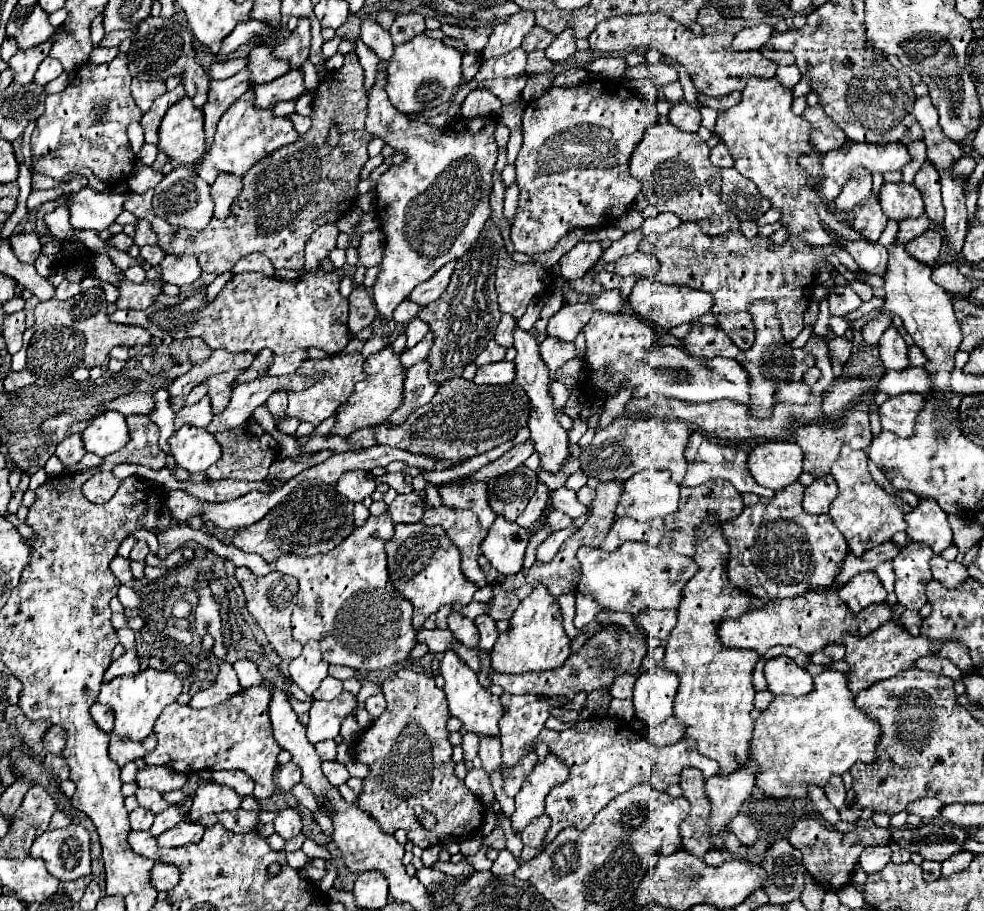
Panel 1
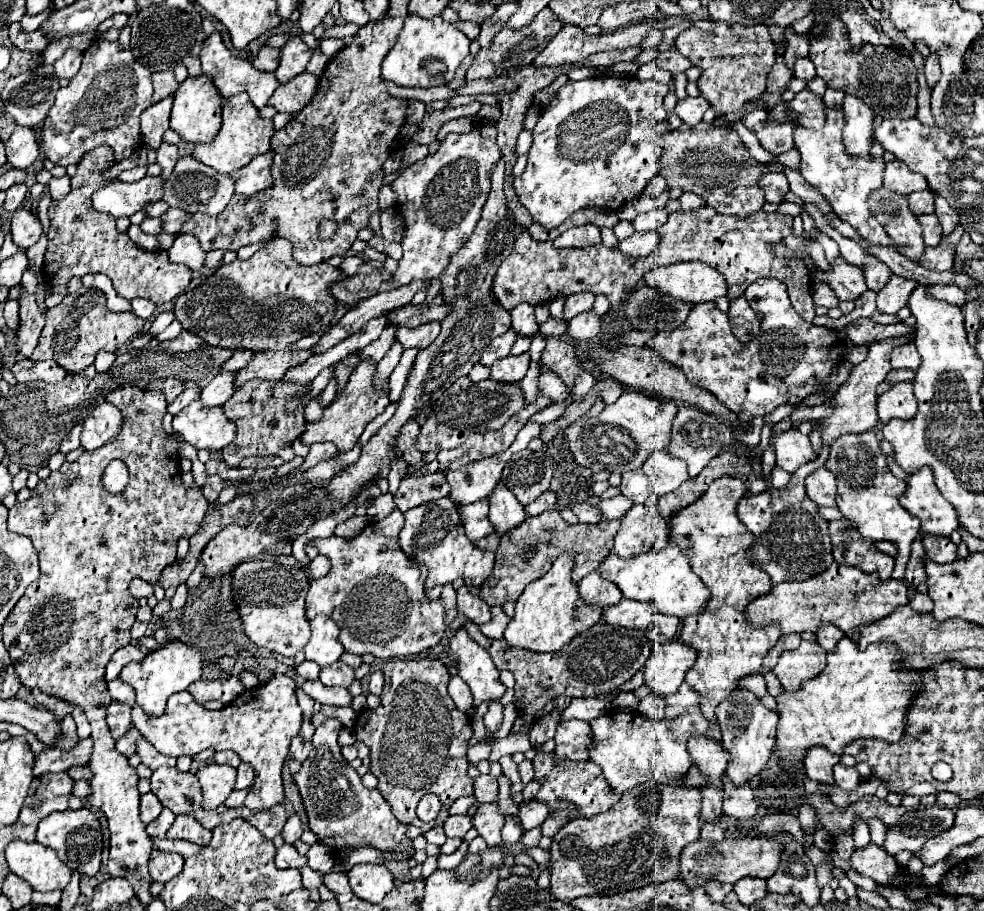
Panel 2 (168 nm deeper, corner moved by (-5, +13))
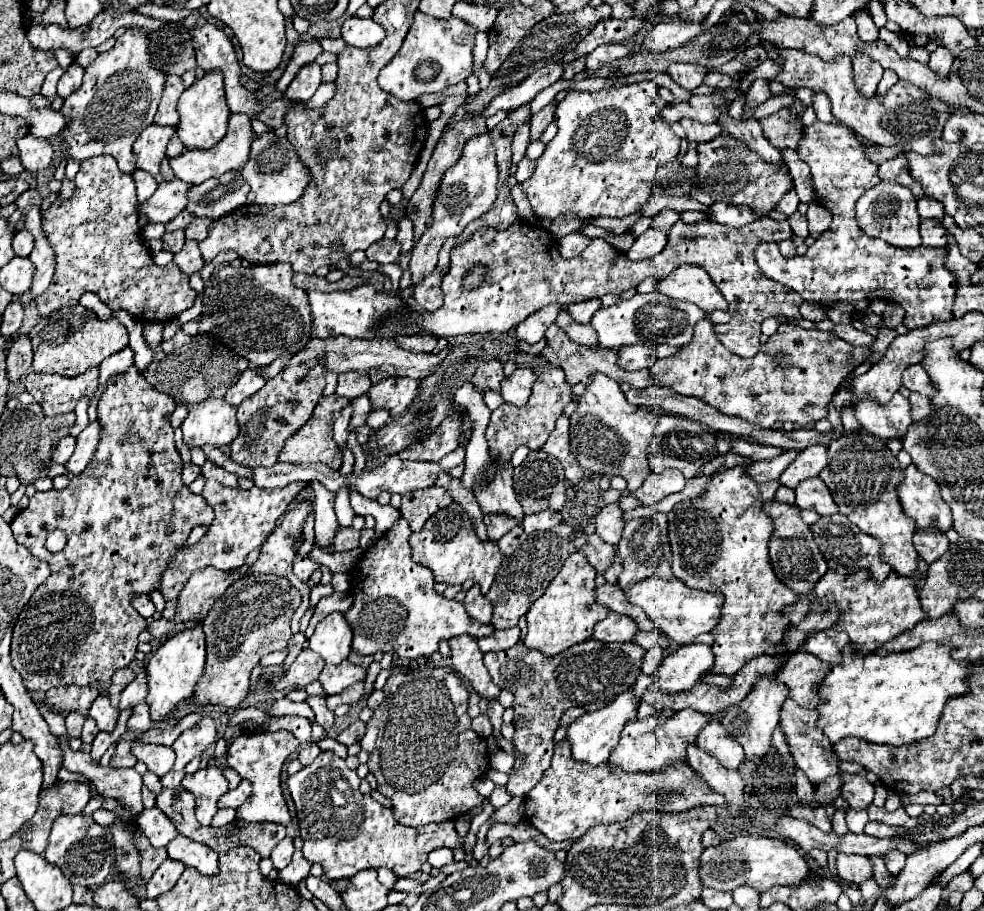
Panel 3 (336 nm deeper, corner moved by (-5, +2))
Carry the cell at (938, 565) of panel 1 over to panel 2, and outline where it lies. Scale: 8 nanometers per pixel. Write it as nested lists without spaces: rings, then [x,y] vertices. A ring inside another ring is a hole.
[[[922,536],[922,544],[932,562],[948,564],[956,560],[956,544],[948,536]]]

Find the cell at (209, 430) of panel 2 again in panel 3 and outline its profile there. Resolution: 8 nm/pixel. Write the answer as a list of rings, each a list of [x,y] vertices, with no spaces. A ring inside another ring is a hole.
[[[206,399],[190,405],[182,433],[190,449],[202,449],[204,445],[226,447],[238,437],[236,407],[228,407],[224,399]]]

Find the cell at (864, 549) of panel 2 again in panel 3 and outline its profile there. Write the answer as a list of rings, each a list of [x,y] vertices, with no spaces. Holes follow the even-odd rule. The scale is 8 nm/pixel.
[[[836,513],[830,517],[820,517],[818,523],[812,525],[812,533],[816,535],[816,543],[832,571],[850,575],[850,573],[866,569],[870,573],[870,579],[874,579],[876,583],[882,583],[888,577],[888,573],[892,571],[888,567],[888,563],[884,563],[880,559],[880,541],[872,539],[870,535],[864,535],[856,525],[848,523],[846,515]]]

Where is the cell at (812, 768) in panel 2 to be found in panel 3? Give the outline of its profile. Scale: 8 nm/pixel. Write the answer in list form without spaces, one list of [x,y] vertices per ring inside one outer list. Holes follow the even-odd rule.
[[[786,699],[780,709],[780,725],[788,737],[790,753],[794,757],[796,765],[804,771],[804,775],[810,779],[812,785],[822,783],[826,777],[838,775],[836,753],[832,751],[832,745],[828,743],[828,739],[824,739],[824,735],[820,735],[820,729],[816,727],[816,711],[802,709],[792,699]]]

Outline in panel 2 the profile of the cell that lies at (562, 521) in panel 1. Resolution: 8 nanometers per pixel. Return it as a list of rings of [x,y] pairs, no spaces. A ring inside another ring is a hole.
[[[586,502],[574,504],[574,506],[572,506],[572,512],[580,518],[580,522],[586,522],[586,524],[598,524],[598,522],[604,520],[604,516],[602,516],[602,512],[598,510],[598,506],[590,506],[590,504],[586,504]]]

